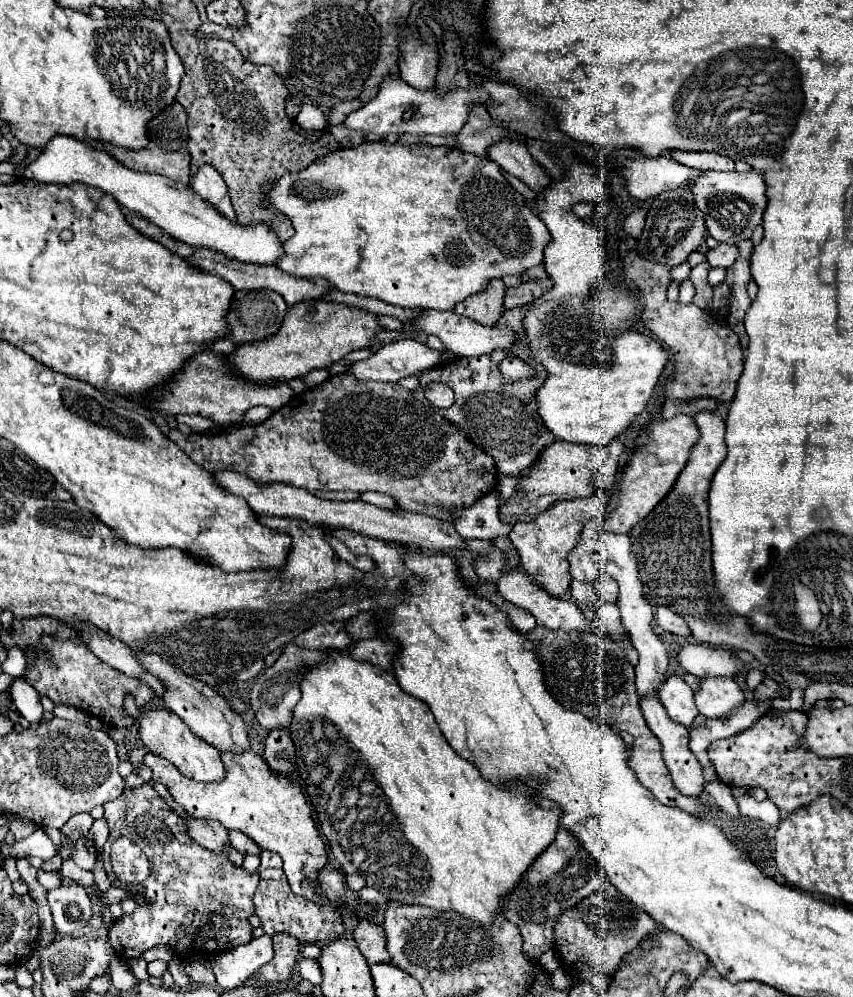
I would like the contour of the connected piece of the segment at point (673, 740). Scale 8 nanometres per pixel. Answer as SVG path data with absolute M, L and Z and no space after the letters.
M648 694L644 698L640 698L640 708L642 714L650 726L650 730L656 734L656 738L662 744L662 754L664 754L664 762L672 774L674 786L686 794L686 796L700 796L704 790L704 778L702 778L702 766L696 760L696 756L692 756L692 750L688 748L688 728L684 728L682 724L676 724L674 720L670 720L664 712L664 706L660 704L656 694Z

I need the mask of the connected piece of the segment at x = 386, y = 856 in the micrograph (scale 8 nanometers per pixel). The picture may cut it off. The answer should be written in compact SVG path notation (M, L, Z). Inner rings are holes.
M334 654L332 660L326 664L320 664L318 668L310 670L300 684L302 700L292 710L292 740L296 744L296 762L300 768L300 776L304 780L304 788L310 796L310 802L314 810L318 812L322 832L328 840L328 846L340 864L344 874L358 874L366 880L370 888L376 888L382 892L388 900L400 902L400 904L416 904L416 906L428 906L440 912L458 912L460 916L480 922L480 924L494 924L496 916L503 916L504 898L508 898L516 886L522 882L524 872L534 864L534 860L554 842L558 832L558 820L562 810L552 800L540 800L540 796L530 796L524 792L524 788L498 788L496 784L484 780L478 772L478 768L460 758L452 746L444 740L444 734L440 732L436 718L432 716L430 708L422 704L420 698L408 696L392 676L392 672L384 672L378 666L372 666L368 662L356 662L348 654Z

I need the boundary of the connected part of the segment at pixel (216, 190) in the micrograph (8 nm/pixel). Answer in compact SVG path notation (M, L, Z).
M200 166L194 180L192 180L192 188L194 192L208 200L208 204L212 204L216 210L220 210L220 214L232 222L236 222L236 214L234 208L230 204L230 196L228 196L228 188L222 180L222 176L212 168L212 166Z

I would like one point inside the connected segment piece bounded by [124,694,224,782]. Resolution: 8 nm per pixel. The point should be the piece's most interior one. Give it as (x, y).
(161, 731)

